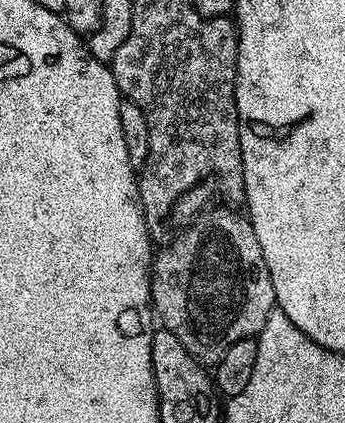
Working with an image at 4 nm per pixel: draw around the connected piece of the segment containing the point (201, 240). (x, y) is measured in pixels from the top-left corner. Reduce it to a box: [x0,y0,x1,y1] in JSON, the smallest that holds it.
[150,208,276,366]

